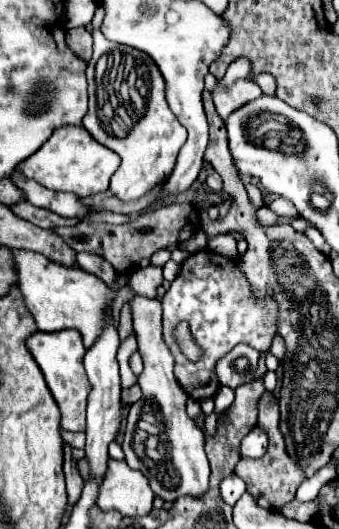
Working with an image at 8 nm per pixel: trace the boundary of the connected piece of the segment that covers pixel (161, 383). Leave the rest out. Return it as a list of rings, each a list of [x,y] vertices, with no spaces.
[[[135,296],[133,306],[133,330],[139,340],[139,352],[143,356],[143,372],[139,374],[141,398],[131,404],[127,416],[127,430],[123,438],[125,462],[145,474],[151,490],[167,502],[175,502],[181,496],[199,498],[209,490],[209,460],[205,454],[205,436],[185,412],[187,394],[173,376],[173,356],[161,340],[161,300]]]

